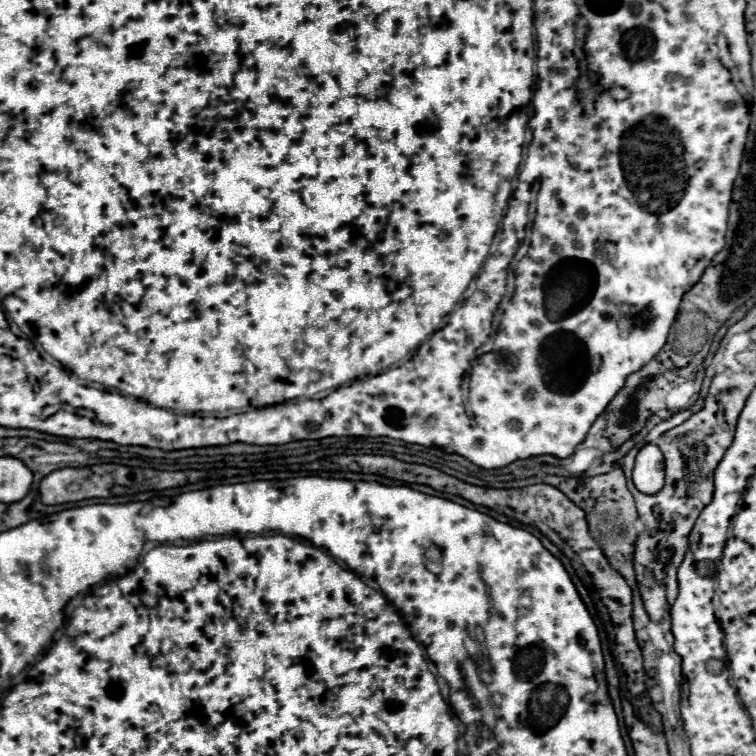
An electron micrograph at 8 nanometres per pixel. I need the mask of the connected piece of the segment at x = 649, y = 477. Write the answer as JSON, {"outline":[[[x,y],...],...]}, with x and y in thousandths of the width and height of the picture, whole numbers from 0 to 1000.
{"outline":[[[852,587],[844,595],[836,635],[852,653],[868,653],[878,643],[878,603],[868,587]]]}

